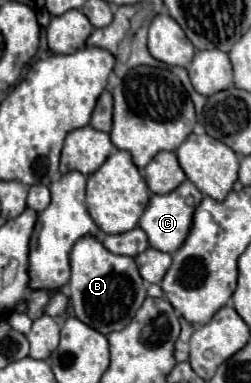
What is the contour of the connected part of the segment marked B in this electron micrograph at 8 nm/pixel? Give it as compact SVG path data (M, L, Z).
M86 236L78 240L70 252L70 302L76 318L100 334L122 330L136 316L138 308L146 300L146 282L138 274L134 258L108 252L100 240Z

